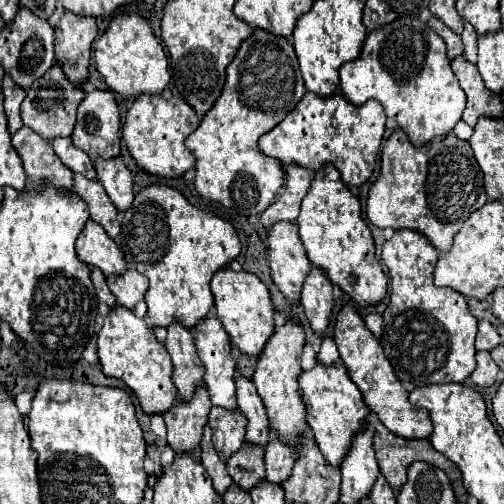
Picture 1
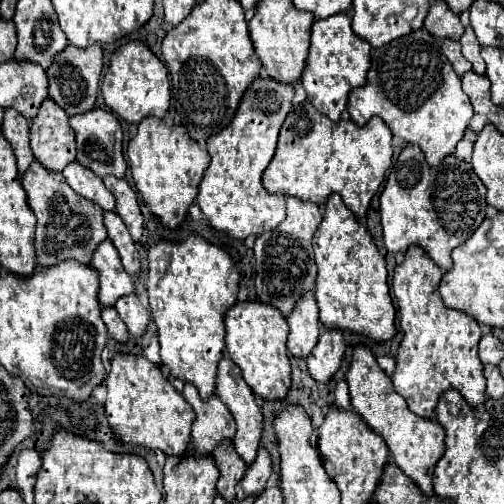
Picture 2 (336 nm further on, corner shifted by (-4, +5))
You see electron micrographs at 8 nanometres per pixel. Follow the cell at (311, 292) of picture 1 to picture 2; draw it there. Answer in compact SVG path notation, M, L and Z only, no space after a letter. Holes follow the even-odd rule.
M322 329L316 347L306 357L310 375L316 381L330 381L330 377L338 371L344 355L344 337L340 329Z

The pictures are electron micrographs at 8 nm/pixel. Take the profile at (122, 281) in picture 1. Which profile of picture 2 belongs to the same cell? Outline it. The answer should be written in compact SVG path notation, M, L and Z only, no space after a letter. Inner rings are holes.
M136 293L120 297L114 307L116 307L118 315L122 317L122 321L126 323L126 327L128 327L128 331L132 335L136 335L136 337L144 335L150 317L148 317L148 309L140 303L140 299L138 299Z

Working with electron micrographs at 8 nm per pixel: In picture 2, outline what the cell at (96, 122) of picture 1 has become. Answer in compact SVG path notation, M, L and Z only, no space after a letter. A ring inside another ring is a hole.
M94 107L86 113L74 115L70 117L70 127L76 133L76 149L78 149L78 161L96 171L98 177L106 177L106 175L116 175L116 177L124 177L126 173L126 161L122 157L122 127L118 117L112 111Z

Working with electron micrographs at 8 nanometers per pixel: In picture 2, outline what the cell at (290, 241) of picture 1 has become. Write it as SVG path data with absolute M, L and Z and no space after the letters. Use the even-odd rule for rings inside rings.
M308 291L298 299L290 315L286 317L290 333L288 333L288 353L306 357L312 347L316 345L316 339L322 331L320 319L318 319L318 307L314 301L314 291Z

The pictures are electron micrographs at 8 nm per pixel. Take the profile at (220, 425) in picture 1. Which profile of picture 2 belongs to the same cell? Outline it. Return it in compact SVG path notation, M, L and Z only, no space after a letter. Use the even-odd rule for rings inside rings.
M224 439L224 443L220 443L216 449L214 449L214 459L216 459L216 465L218 465L218 471L220 471L220 479L218 479L218 493L226 499L226 501L232 501L236 497L234 493L234 487L236 483L242 479L244 471L246 471L246 461L236 453L234 449L234 443L230 439Z

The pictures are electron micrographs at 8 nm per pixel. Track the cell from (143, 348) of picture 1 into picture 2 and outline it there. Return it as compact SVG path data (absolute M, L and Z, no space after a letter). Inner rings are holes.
M118 353L110 361L106 375L106 415L116 437L128 445L144 445L148 449L160 449L166 455L182 455L190 445L190 415L192 409L186 399L172 387L160 365L148 359L138 359L132 353Z

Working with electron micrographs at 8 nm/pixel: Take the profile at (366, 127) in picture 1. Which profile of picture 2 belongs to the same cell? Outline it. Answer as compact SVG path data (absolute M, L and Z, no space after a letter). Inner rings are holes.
M310 101L294 105L280 129L276 155L266 167L262 175L262 183L270 193L294 195L298 199L326 203L330 193L340 193L346 207L356 213L356 217L364 217L370 205L370 199L380 189L384 175L392 163L392 131L380 117L372 117L364 127L358 127L352 119L330 121L326 115L318 113Z

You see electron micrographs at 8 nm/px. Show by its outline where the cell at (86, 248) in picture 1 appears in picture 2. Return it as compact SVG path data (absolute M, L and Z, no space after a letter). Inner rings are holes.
M104 239L94 255L90 265L100 273L100 293L98 299L102 305L114 305L122 295L128 295L134 291L132 277L124 271L118 251L110 239Z

